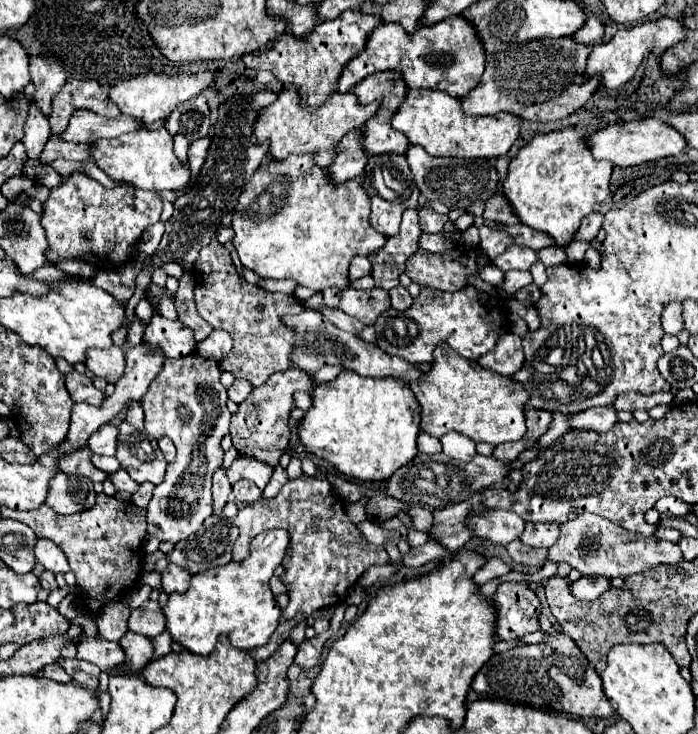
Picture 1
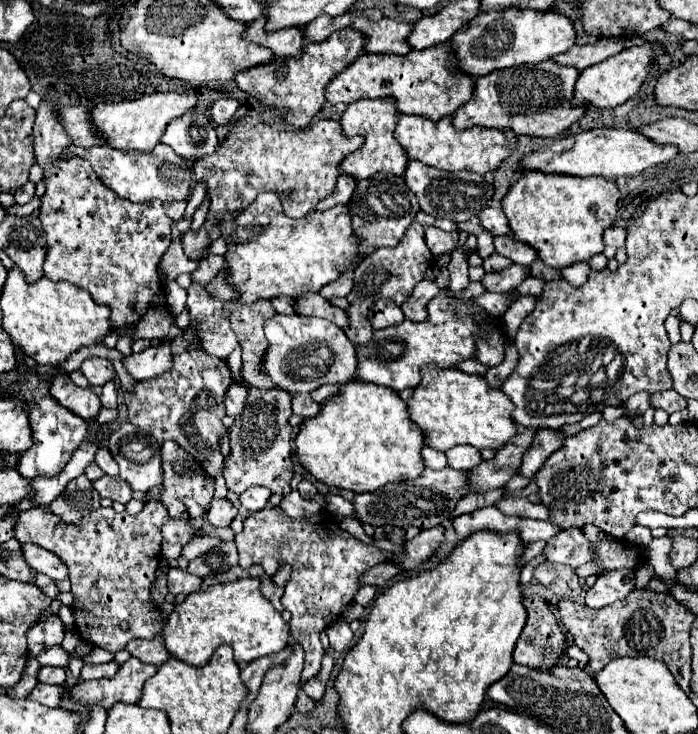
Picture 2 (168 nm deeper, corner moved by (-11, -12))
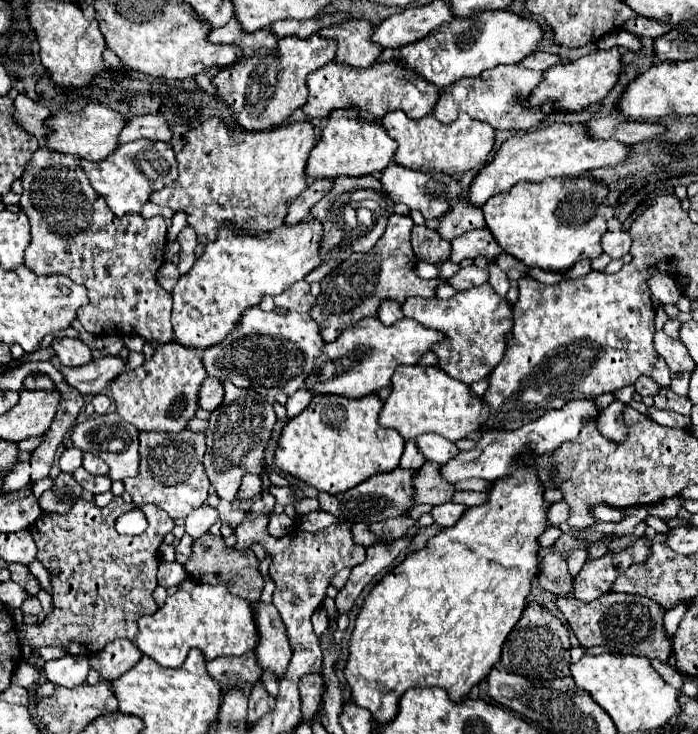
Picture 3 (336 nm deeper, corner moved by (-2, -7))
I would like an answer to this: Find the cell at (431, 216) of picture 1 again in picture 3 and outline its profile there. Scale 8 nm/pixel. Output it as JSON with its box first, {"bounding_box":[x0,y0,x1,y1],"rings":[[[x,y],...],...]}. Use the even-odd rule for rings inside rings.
{"bounding_box":[412,225,450,263],"rings":[[[416,225],[412,229],[412,251],[420,261],[438,263],[450,257],[450,241],[438,237],[434,229]]]}

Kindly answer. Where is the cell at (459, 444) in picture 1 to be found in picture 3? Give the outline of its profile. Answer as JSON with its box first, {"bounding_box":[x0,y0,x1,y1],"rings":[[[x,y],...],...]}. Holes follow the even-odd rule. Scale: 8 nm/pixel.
{"bounding_box":[414,435,458,465],"rings":[[[418,435],[418,439],[414,439],[414,443],[422,451],[426,461],[432,461],[438,465],[444,465],[454,455],[458,455],[458,447],[452,441],[442,439],[440,435]]]}

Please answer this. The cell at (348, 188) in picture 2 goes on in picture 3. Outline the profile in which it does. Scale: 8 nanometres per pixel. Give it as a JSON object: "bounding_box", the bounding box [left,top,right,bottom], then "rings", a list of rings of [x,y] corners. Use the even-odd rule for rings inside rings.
{"bounding_box":[284,179,332,225],"rings":[[[318,179],[312,185],[308,185],[306,191],[302,191],[302,195],[290,199],[288,203],[288,215],[284,219],[286,225],[296,225],[304,219],[310,217],[310,207],[314,203],[318,203],[318,199],[322,199],[322,195],[326,195],[332,187],[332,179]]]}

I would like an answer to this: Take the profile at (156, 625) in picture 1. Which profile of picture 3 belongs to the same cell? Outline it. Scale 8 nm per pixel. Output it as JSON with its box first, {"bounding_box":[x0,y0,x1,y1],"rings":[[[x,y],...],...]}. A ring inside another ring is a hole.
{"bounding_box":[88,639,142,681],"rings":[[[116,639],[96,655],[90,655],[88,659],[90,659],[90,667],[100,673],[100,679],[114,681],[122,673],[132,669],[142,659],[142,653],[132,641]]]}

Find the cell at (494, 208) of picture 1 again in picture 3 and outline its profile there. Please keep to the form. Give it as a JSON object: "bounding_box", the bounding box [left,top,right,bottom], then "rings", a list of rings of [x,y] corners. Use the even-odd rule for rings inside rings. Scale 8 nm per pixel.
{"bounding_box":[436,199,486,241],"rings":[[[458,199],[450,205],[450,211],[446,211],[446,215],[442,215],[436,231],[440,237],[452,241],[462,233],[466,233],[470,229],[480,229],[480,227],[486,227],[482,209]]]}

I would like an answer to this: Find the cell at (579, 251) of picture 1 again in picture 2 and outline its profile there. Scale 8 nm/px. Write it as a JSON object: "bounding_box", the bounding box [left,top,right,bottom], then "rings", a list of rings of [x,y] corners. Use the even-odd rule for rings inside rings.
{"bounding_box":[561,264,591,286],"rings":[[[571,264],[571,268],[561,270],[561,276],[573,286],[581,286],[587,280],[589,272],[591,272],[589,264]]]}

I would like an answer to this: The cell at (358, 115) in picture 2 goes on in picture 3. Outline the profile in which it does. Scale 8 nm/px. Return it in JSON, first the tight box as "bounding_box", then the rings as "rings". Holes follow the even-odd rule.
{"bounding_box":[306,111,396,179],"rings":[[[332,111],[318,143],[310,151],[306,175],[310,179],[336,179],[336,177],[362,177],[374,171],[384,171],[396,151],[396,143],[386,135],[380,123],[368,123],[358,117],[358,111]]]}

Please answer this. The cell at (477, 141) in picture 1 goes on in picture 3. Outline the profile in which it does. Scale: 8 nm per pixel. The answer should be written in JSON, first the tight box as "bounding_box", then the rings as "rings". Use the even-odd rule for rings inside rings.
{"bounding_box":[382,111,494,177],"rings":[[[390,111],[382,117],[382,127],[398,143],[394,163],[422,173],[446,173],[460,177],[470,169],[484,167],[494,145],[494,129],[482,121],[470,119],[466,113],[460,113],[454,123],[444,125],[432,115],[414,121],[408,119],[402,111]]]}

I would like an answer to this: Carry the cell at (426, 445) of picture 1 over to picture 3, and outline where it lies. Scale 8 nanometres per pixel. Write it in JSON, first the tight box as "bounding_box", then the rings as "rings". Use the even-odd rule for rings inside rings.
{"bounding_box":[400,441,426,469],"rings":[[[408,441],[404,455],[400,459],[400,469],[420,469],[424,463],[426,463],[426,459],[422,457],[422,453],[416,449],[416,445],[412,441]]]}

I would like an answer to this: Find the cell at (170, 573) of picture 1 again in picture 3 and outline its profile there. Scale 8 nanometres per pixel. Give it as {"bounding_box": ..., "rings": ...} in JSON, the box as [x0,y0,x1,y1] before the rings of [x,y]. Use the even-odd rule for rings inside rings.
{"bounding_box":[158,561,188,587],"rings":[[[160,561],[160,567],[158,567],[158,585],[162,585],[162,587],[180,585],[186,577],[188,577],[188,573],[186,573],[184,565],[180,565],[176,561]]]}

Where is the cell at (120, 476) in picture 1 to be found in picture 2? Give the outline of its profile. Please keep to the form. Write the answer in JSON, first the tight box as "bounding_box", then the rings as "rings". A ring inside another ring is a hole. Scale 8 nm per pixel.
{"bounding_box":[93,476,133,504],"rings":[[[103,476],[99,480],[93,482],[95,490],[101,494],[101,496],[107,496],[111,498],[113,502],[121,502],[121,504],[127,504],[133,496],[133,490],[131,486],[123,480],[123,478],[115,478],[115,476]]]}

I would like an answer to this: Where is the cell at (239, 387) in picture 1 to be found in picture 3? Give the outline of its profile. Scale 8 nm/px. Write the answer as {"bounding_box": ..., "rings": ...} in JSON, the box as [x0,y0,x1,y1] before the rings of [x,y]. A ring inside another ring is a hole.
{"bounding_box":[198,377,224,411],"rings":[[[208,377],[206,381],[202,381],[202,391],[198,391],[198,407],[206,409],[206,411],[214,411],[224,397],[224,387],[218,379]]]}

